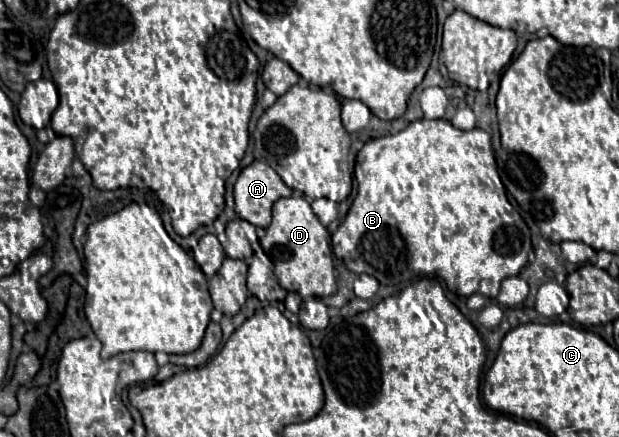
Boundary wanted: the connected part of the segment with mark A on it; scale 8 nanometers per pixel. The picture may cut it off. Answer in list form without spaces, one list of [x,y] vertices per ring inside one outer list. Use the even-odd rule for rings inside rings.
[[[255,160],[241,170],[235,182],[235,212],[253,226],[267,228],[273,204],[283,196],[291,196],[291,192],[267,162]]]

